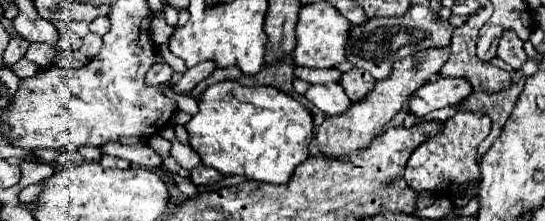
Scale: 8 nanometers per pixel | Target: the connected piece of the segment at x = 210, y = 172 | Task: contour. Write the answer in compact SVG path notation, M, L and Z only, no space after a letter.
M198 165L194 171L190 171L188 179L194 183L194 185L208 185L208 183L214 183L214 181L220 181L222 175L212 169L212 167L204 167L204 165Z

